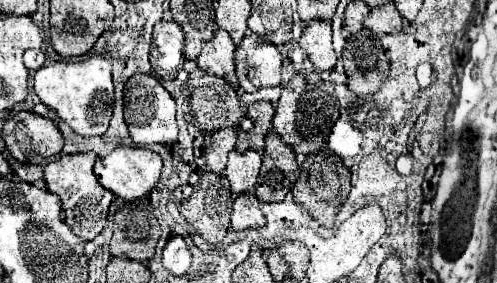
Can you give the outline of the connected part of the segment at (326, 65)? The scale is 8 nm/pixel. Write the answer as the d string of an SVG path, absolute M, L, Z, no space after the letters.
M313 20L309 26L305 26L299 38L299 46L307 52L317 72L327 72L335 68L337 58L331 46L331 24L329 22Z

